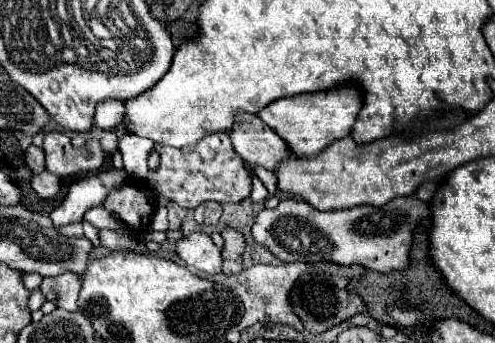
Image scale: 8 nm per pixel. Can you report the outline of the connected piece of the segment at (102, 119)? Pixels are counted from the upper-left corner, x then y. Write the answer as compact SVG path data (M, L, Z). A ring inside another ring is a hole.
M107 99L97 105L97 121L95 125L102 129L114 129L123 120L123 102Z

